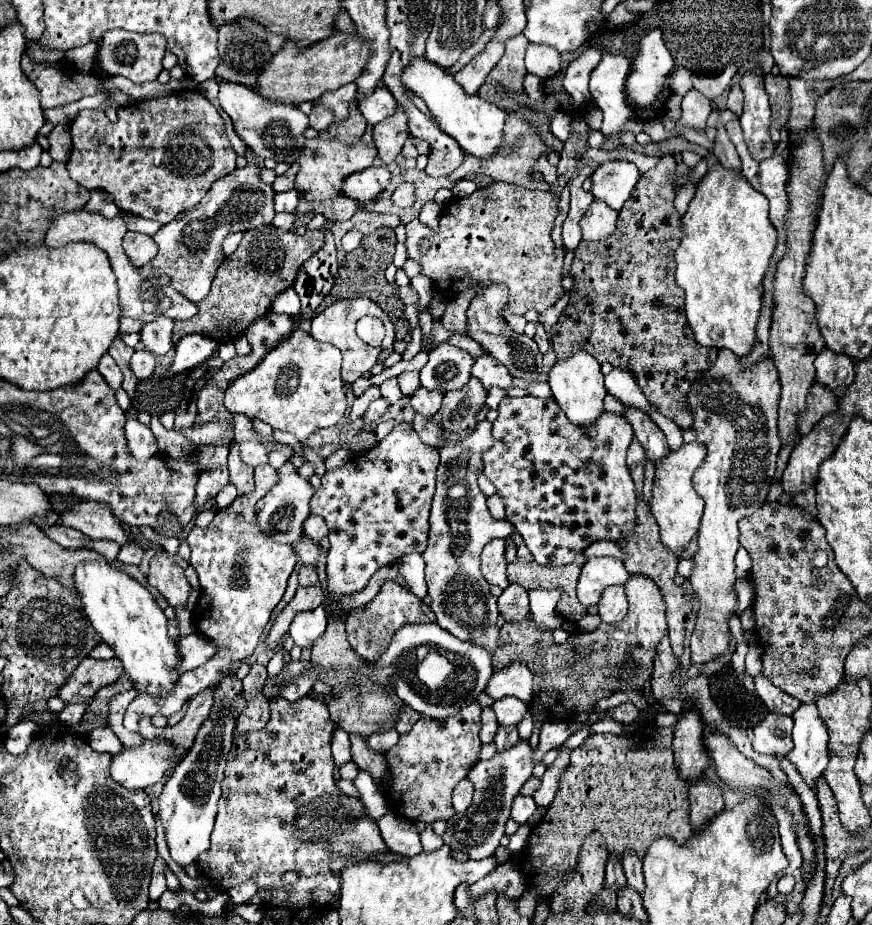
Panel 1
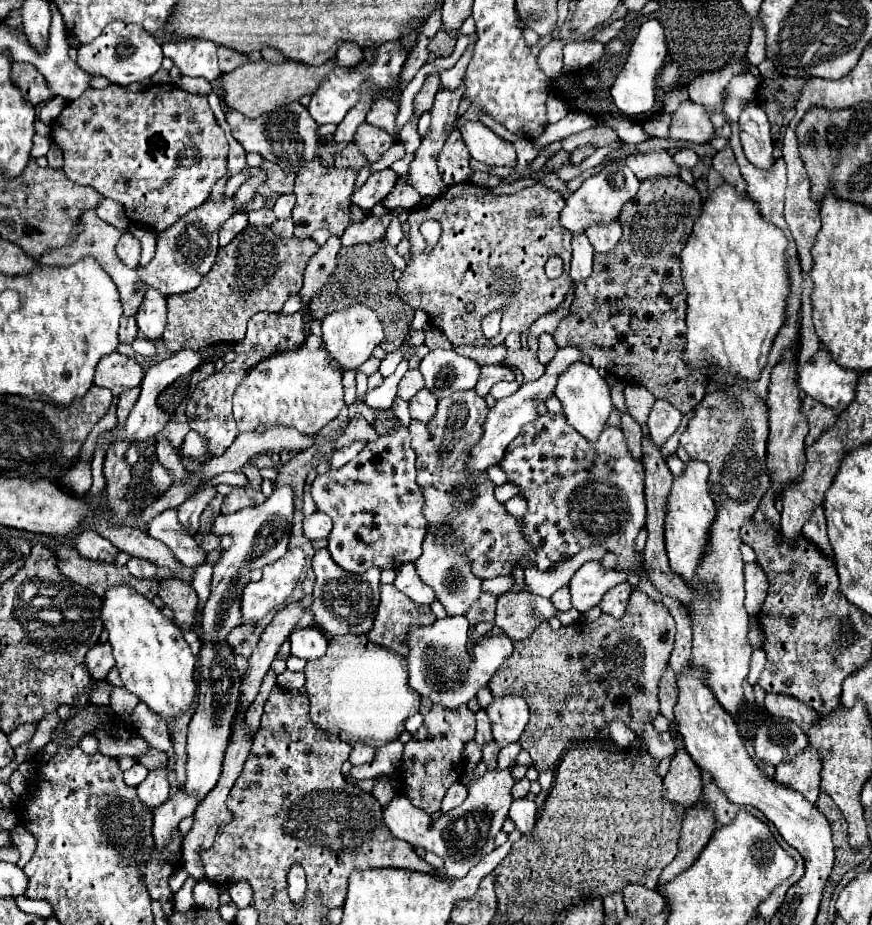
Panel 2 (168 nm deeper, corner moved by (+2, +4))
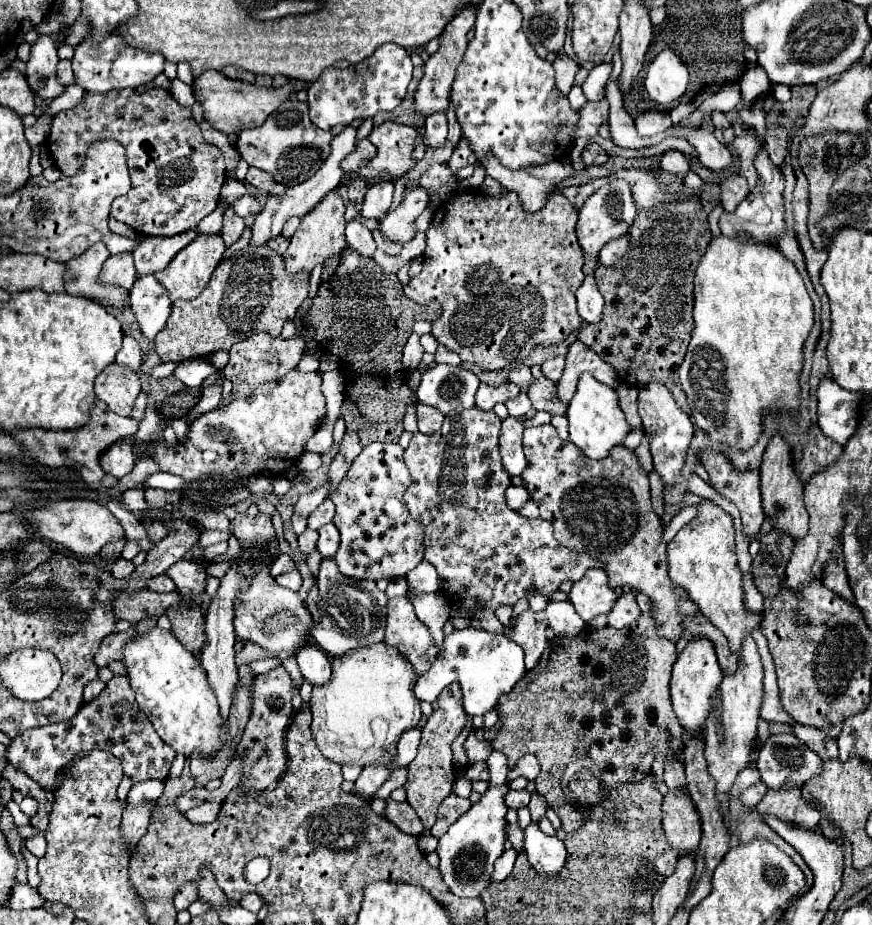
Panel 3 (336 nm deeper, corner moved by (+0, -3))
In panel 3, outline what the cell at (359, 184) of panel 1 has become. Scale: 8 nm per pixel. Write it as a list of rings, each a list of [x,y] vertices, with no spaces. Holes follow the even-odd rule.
[[[378,181],[374,183],[362,203],[362,217],[364,219],[380,219],[382,215],[388,213],[390,205],[392,205],[392,193],[394,193],[394,183],[392,181]]]

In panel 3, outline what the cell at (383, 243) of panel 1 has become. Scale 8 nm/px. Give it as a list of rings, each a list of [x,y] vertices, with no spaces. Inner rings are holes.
[[[348,251],[342,257],[342,263],[336,271],[336,275],[326,283],[320,285],[308,317],[308,327],[314,331],[314,339],[320,343],[322,351],[328,355],[338,357],[340,371],[348,373],[344,375],[346,387],[346,399],[342,405],[342,415],[346,419],[346,429],[356,431],[360,435],[360,443],[368,445],[372,441],[388,441],[398,443],[402,429],[402,417],[406,413],[406,405],[410,403],[410,391],[406,387],[408,375],[400,369],[402,359],[402,347],[406,345],[412,325],[418,319],[434,321],[440,317],[440,307],[428,305],[420,307],[408,299],[404,299],[402,283],[394,273],[386,273],[374,259],[362,257],[358,251]]]

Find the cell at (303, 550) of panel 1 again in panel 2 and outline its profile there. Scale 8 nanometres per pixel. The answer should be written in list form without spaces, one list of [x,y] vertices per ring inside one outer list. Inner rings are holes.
[[[326,548],[316,550],[312,558],[312,568],[316,574],[314,584],[314,600],[312,600],[312,614],[314,614],[314,626],[318,626],[326,636],[334,638],[340,634],[366,634],[370,632],[374,624],[374,616],[380,602],[380,568],[370,568],[362,576],[354,576],[352,572],[346,572],[344,568],[338,568],[334,564],[330,552]]]

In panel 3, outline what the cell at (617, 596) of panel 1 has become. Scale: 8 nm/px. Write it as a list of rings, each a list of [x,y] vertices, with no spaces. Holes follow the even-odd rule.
[[[628,591],[628,593],[622,593],[618,597],[616,605],[608,613],[608,625],[610,627],[616,627],[616,629],[624,629],[632,621],[636,621],[638,617],[640,617],[640,609],[638,609],[636,597],[634,597],[632,591]]]

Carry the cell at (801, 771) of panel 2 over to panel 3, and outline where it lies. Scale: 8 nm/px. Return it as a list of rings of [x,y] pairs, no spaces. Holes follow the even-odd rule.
[[[782,787],[778,791],[768,789],[762,801],[754,807],[754,811],[776,815],[788,823],[802,825],[808,829],[816,829],[822,817],[816,807],[804,801],[800,787]]]

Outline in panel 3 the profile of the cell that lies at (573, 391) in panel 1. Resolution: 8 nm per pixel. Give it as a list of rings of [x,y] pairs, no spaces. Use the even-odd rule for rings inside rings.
[[[584,373],[578,379],[578,389],[568,405],[566,417],[570,423],[570,441],[590,459],[604,459],[614,445],[622,445],[624,435],[630,431],[624,413],[620,411],[616,391],[594,379],[592,373]]]

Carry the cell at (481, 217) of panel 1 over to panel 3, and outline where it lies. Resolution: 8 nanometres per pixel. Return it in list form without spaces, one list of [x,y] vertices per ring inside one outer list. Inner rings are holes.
[[[460,189],[456,193],[452,193],[436,211],[432,217],[432,223],[426,231],[426,249],[424,249],[424,269],[418,277],[410,279],[410,283],[404,287],[404,295],[418,303],[418,305],[428,305],[432,301],[440,303],[442,307],[442,315],[440,319],[432,321],[432,335],[438,339],[440,345],[456,351],[462,361],[470,361],[482,369],[490,369],[490,371],[498,371],[504,367],[514,367],[516,363],[526,361],[528,351],[536,345],[554,345],[560,343],[568,333],[576,331],[582,325],[582,319],[576,311],[576,291],[580,287],[580,283],[584,281],[584,273],[582,273],[582,255],[584,251],[580,249],[580,243],[576,239],[576,219],[578,219],[578,211],[574,209],[574,205],[560,193],[550,193],[546,199],[546,205],[536,211],[536,213],[528,213],[518,195],[514,191],[506,193],[504,197],[484,197],[480,191],[476,189]]]

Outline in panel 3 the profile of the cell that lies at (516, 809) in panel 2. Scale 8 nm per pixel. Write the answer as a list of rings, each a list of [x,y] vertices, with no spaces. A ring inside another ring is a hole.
[[[534,821],[524,827],[524,851],[540,875],[556,875],[564,867],[564,843],[556,835],[546,835]]]

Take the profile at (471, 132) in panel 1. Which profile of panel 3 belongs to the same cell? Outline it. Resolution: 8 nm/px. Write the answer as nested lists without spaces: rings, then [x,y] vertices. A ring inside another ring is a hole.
[[[486,155],[482,167],[508,191],[516,191],[526,211],[538,211],[546,203],[546,195],[556,191],[556,185],[574,173],[572,165],[550,161],[546,165],[532,165],[524,169],[504,167],[496,155]]]

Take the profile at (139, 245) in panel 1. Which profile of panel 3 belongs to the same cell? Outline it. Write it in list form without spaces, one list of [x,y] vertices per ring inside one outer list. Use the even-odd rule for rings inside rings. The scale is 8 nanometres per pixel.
[[[130,253],[110,255],[100,271],[100,283],[114,283],[124,289],[130,289],[136,281],[136,267]]]

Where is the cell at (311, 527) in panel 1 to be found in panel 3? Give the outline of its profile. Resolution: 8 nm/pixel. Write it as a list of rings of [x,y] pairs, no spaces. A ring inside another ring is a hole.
[[[328,523],[328,525],[322,525],[318,529],[318,543],[316,543],[316,549],[322,553],[322,557],[334,557],[336,553],[336,547],[340,545],[340,533],[336,529],[334,523]]]

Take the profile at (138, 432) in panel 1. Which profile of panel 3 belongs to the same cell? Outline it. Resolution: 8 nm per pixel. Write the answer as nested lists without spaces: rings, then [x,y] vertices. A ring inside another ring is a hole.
[[[112,447],[112,451],[108,451],[108,455],[104,455],[104,459],[100,459],[100,465],[106,469],[106,473],[120,479],[120,477],[128,475],[134,467],[132,449],[130,447]]]

